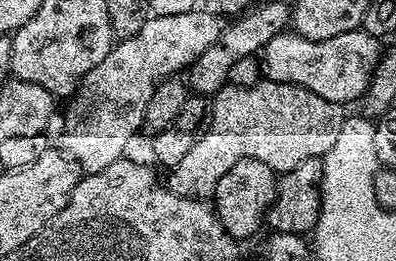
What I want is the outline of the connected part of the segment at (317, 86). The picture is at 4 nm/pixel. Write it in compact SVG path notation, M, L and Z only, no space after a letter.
M361 27L353 31L345 31L345 35L333 35L333 39L324 41L310 41L294 31L284 31L269 39L267 46L261 50L261 64L266 80L305 87L313 91L313 95L321 95L321 99L329 99L333 103L347 107L350 106L350 101L358 102L366 93L380 56L380 38L369 35Z

